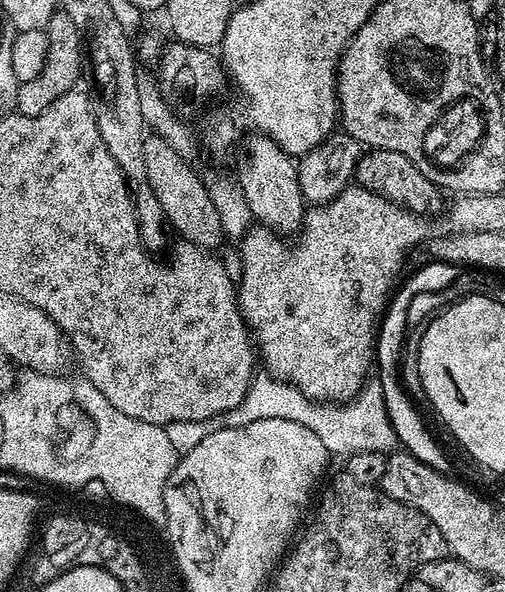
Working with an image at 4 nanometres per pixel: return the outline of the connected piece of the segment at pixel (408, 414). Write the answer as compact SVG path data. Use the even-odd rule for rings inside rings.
M428 261L421 267L402 287L396 289L396 292L390 297L382 318L378 325L378 333L375 337L375 364L377 367L377 379L383 386L383 396L387 407L387 414L391 419L392 428L396 432L398 443L406 450L411 452L412 456L422 461L424 465L431 466L436 472L448 475L452 469L451 462L438 446L434 436L427 430L427 426L420 414L415 408L412 400L399 384L399 372L397 366L401 364L401 359L405 350L406 334L409 330L407 325L407 312L411 300L417 294L423 292L442 291L445 288L452 287L457 281L456 278L460 269L449 263L441 261Z

